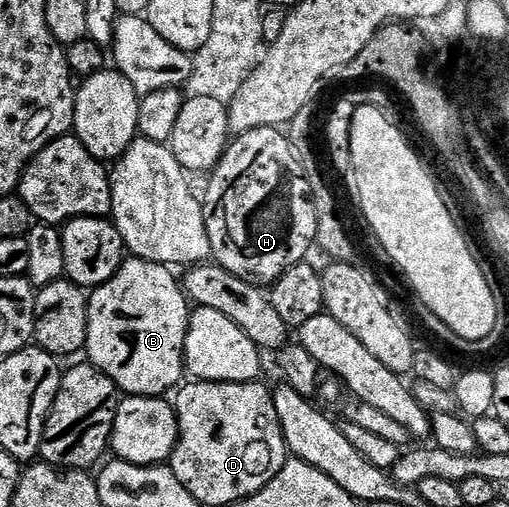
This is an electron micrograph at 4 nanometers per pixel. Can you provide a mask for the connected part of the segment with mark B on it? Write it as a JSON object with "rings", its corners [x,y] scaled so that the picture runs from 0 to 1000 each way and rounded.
{"rings":[[[255,505],[240,515],[234,535],[210,558],[191,564],[181,572],[173,588],[173,625],[169,629],[169,673],[165,694],[175,696],[173,710],[208,736],[230,759],[240,777],[259,779],[265,783],[316,783],[324,773],[346,769],[358,757],[360,738],[363,736],[363,663],[371,643],[371,619],[375,615],[375,596],[363,582],[363,574],[354,552],[340,548],[342,533],[330,523],[316,523],[310,517],[289,517],[279,509]]]}

